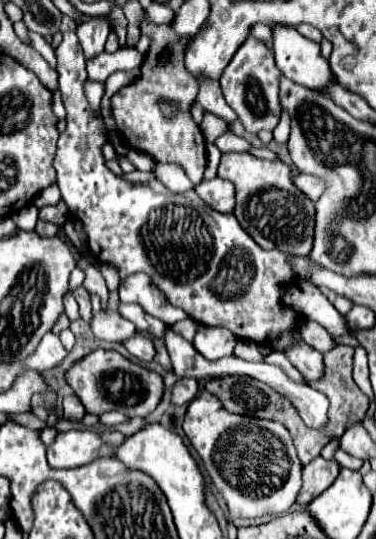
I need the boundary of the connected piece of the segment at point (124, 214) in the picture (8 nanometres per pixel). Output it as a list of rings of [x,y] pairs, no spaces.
[[[65,32],[65,34],[63,34],[63,42],[61,42],[59,48],[55,50],[55,54],[57,54],[57,72],[59,72],[59,92],[61,92],[61,96],[63,96],[63,104],[65,104],[65,110],[67,110],[67,118],[65,118],[65,120],[67,120],[67,128],[65,128],[65,132],[59,136],[59,142],[57,142],[57,156],[55,156],[55,160],[53,160],[53,166],[55,166],[55,170],[57,170],[57,186],[59,186],[59,190],[61,190],[63,202],[65,202],[67,208],[69,208],[69,216],[71,216],[71,218],[79,218],[79,222],[83,224],[83,232],[87,234],[87,248],[89,248],[89,252],[91,252],[95,258],[99,258],[99,262],[103,262],[103,264],[107,262],[107,264],[115,266],[121,280],[125,280],[127,276],[137,274],[137,272],[147,274],[147,276],[151,278],[151,282],[167,296],[167,300],[169,300],[173,306],[185,310],[195,322],[201,322],[201,324],[207,324],[207,326],[227,328],[227,330],[231,330],[231,332],[233,332],[237,338],[241,338],[241,340],[249,340],[249,342],[255,342],[255,344],[259,344],[259,346],[269,346],[269,348],[273,348],[273,346],[279,342],[279,338],[281,338],[283,334],[291,334],[295,342],[285,350],[285,356],[287,356],[289,362],[303,374],[305,380],[319,380],[319,378],[323,376],[323,370],[325,370],[323,354],[317,352],[313,346],[309,346],[309,344],[303,340],[303,336],[301,336],[301,332],[299,332],[299,326],[297,326],[301,314],[299,314],[293,306],[287,306],[287,304],[283,302],[283,296],[285,296],[285,292],[287,292],[287,286],[295,282],[295,272],[293,272],[293,264],[291,264],[293,254],[281,252],[281,250],[277,250],[277,248],[273,248],[273,250],[263,250],[263,248],[239,226],[239,222],[237,222],[237,218],[235,218],[233,214],[221,214],[221,212],[217,212],[217,210],[205,206],[205,202],[201,202],[201,198],[197,198],[195,190],[187,190],[187,192],[183,192],[183,194],[173,194],[173,192],[169,192],[159,180],[149,180],[149,182],[143,182],[143,184],[131,184],[131,182],[127,182],[127,180],[115,176],[115,174],[105,166],[105,158],[103,158],[103,154],[101,154],[101,146],[105,144],[103,122],[97,122],[97,118],[93,118],[93,114],[89,114],[89,104],[85,102],[85,94],[83,94],[83,90],[81,90],[81,86],[83,86],[85,80],[87,80],[87,72],[85,72],[85,56],[81,54],[81,46],[79,46],[79,42],[77,42],[77,36],[75,36],[73,32]]]

